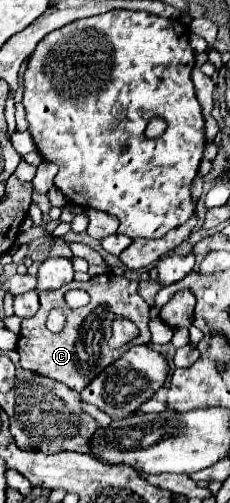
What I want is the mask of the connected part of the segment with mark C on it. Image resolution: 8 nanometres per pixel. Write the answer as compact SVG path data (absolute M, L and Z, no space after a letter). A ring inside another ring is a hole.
M102 274L94 276L88 282L76 282L72 280L70 284L64 284L62 288L56 290L44 290L40 292L40 310L36 316L22 318L22 330L20 330L20 340L18 340L18 354L20 354L20 366L24 370L34 370L42 376L50 376L74 392L80 392L102 368L110 366L122 352L126 352L128 346L122 348L110 348L110 332L112 332L112 322L116 318L126 318L132 320L138 326L138 344L148 344L150 342L150 332L148 332L148 322L150 322L150 306L144 302L144 298L138 294L138 282L136 280L126 280L116 274ZM70 288L84 288L90 294L90 304L78 310L70 310L64 302L64 292ZM52 308L58 308L66 316L64 330L54 334L46 328L46 318Z

